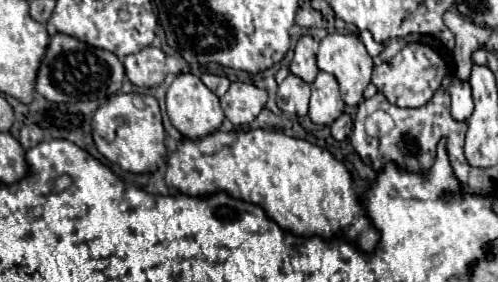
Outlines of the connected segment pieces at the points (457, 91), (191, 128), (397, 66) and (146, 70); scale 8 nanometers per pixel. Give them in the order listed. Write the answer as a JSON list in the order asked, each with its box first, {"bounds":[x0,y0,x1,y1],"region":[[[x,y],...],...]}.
[{"bounds":[449,79,473,121],"region":[[[453,79],[449,87],[451,95],[451,115],[457,121],[467,121],[473,113],[473,99],[471,99],[471,85],[461,79]]]},{"bounds":[167,73,223,139],"region":[[[181,73],[173,79],[171,87],[167,89],[167,115],[173,123],[175,129],[181,131],[181,135],[189,137],[189,139],[201,139],[209,133],[213,133],[215,129],[219,129],[223,125],[223,109],[219,105],[219,97],[207,89],[203,85],[203,81],[199,77],[195,77],[193,73]]]},{"bounds":[371,43,451,107],"region":[[[413,43],[403,47],[391,61],[377,65],[373,69],[371,83],[377,87],[379,93],[387,97],[389,103],[397,107],[421,107],[435,95],[437,87],[441,87],[441,79],[449,73],[451,73],[451,63],[445,53],[429,45]]]},{"bounds":[123,47,165,87],"region":[[[145,47],[139,53],[127,55],[123,65],[125,65],[125,73],[129,81],[137,87],[155,87],[165,81],[165,53],[159,47]]]}]

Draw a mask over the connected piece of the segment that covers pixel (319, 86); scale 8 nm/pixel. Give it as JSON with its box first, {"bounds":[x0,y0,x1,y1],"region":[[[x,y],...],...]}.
{"bounds":[309,73,345,125],"region":[[[319,73],[311,83],[311,101],[309,117],[317,125],[331,125],[345,109],[345,103],[339,95],[337,79],[329,73]]]}

